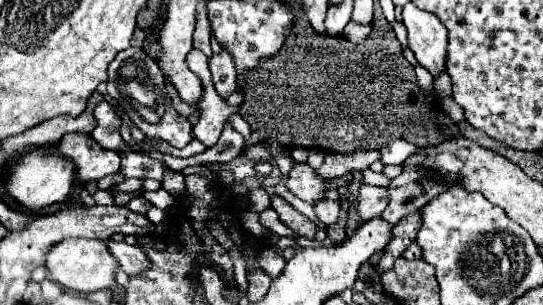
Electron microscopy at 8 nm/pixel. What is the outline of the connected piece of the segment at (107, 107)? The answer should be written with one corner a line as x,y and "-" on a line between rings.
101,102
95,108
95,118
97,118
97,128
93,130
93,138
103,146
109,148
117,154
125,154
125,152
139,152
141,146
129,146
121,134
119,134
119,126
121,120
115,114
115,108
109,102

